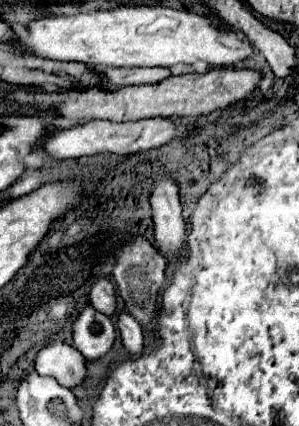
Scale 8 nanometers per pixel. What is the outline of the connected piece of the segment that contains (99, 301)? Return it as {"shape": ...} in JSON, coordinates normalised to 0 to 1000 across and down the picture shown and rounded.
{"shape":[[[331,657],[304,676],[304,714],[358,742],[391,737],[391,695],[385,695],[385,676],[365,657]]]}

